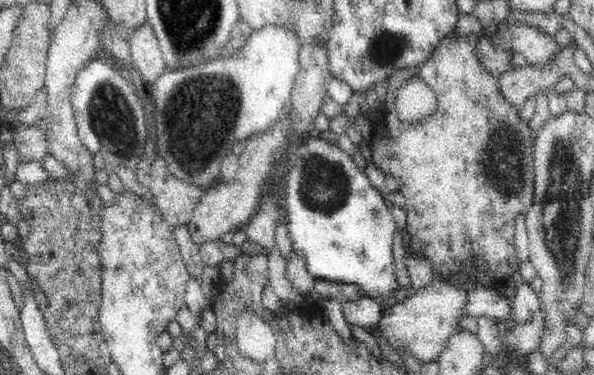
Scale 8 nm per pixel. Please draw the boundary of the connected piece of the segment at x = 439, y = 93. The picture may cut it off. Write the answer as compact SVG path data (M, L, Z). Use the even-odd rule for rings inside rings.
M451 32L440 41L439 47L433 50L431 57L425 63L422 63L416 69L409 67L407 70L396 71L391 75L386 92L385 107L387 109L387 117L385 117L385 129L383 129L383 139L385 139L387 145L373 145L373 161L379 165L381 171L386 175L391 175L399 182L399 192L405 197L404 209L407 210L406 232L409 235L408 253L413 254L415 258L426 259L434 273L440 276L455 271L466 259L477 258L477 255L485 255L485 258L488 259L488 265L485 266L484 271L488 272L481 275L481 284L485 284L487 287L487 285L492 285L499 278L511 277L518 264L514 246L516 219L519 214L523 213L523 215L526 215L526 212L533 205L533 177L535 175L533 166L534 135L529 129L528 123L519 118L517 111L506 100L499 87L498 78L487 70L484 63L481 62L479 52L477 52L477 43L480 43L480 38L481 36L479 37L475 33L457 37L454 32ZM413 77L424 81L434 91L436 95L436 110L419 121L405 123L396 119L395 101L399 89L403 87L403 83Z

